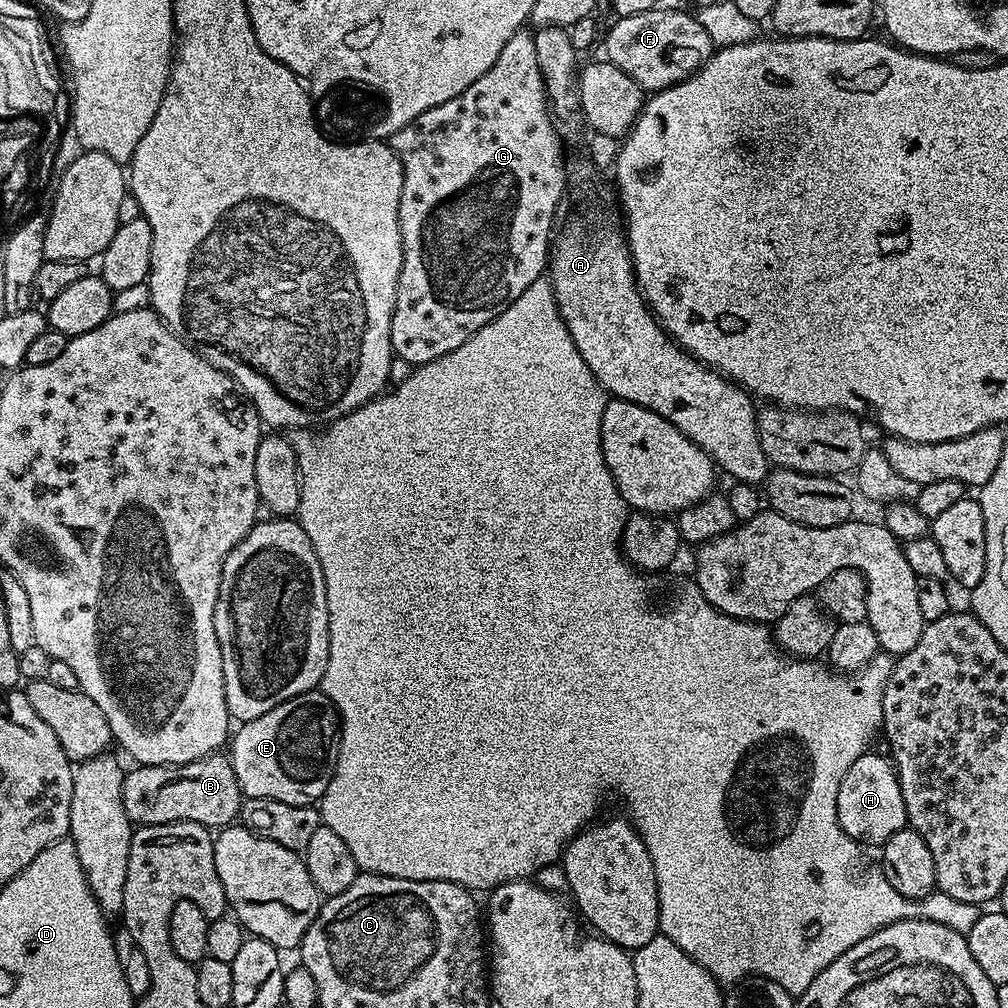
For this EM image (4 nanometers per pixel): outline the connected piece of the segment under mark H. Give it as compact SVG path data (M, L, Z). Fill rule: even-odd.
M869 750L850 766L850 770L846 770L842 786L838 786L838 822L848 837L861 846L882 846L892 835L898 834L898 830L905 828L908 822L906 802L902 802L902 786L896 777L896 766L887 755L879 756L875 750Z

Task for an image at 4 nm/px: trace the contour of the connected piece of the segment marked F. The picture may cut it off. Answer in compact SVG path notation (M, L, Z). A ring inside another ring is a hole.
M657 6L642 14L630 14L613 19L613 21L612 29L609 32L607 29L602 36L604 52L608 55L605 56L607 63L618 66L618 70L622 70L622 74L630 74L630 78L634 78L634 82L638 82L638 86L648 94L661 92L663 88L668 88L672 84L682 82L686 77L694 75L710 59L714 51L710 34L706 34L706 30L702 30L702 26L691 11L688 13L683 12L680 8Z

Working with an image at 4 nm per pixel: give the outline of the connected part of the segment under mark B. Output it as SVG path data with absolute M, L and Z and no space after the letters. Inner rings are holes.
M227 755L203 756L185 764L142 764L133 769L133 772L125 771L122 786L124 812L132 819L133 825L194 822L209 830L219 830L229 827L240 815L242 793L234 774L234 766Z

